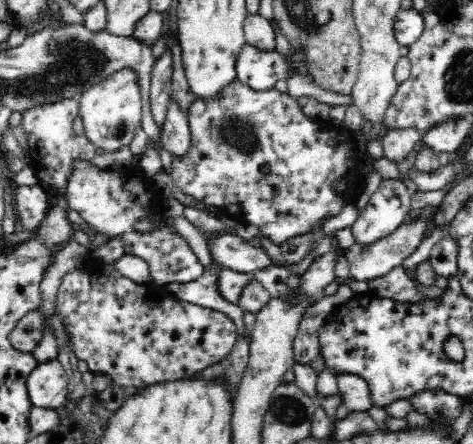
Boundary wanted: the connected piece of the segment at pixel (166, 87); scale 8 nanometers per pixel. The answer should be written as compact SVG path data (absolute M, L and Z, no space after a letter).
M168 49L155 60L149 95L150 114L156 126L160 128L160 137L163 132L168 97L173 95L170 87L170 73L172 73L172 56Z

